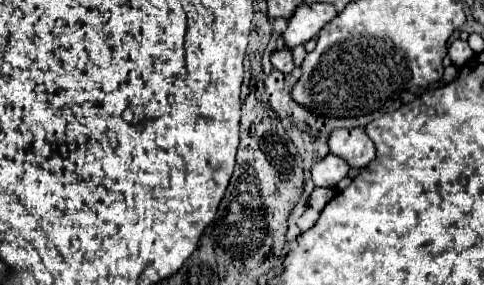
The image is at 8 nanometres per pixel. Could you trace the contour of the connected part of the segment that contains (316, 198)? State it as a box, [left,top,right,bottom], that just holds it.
[307,188,335,210]

